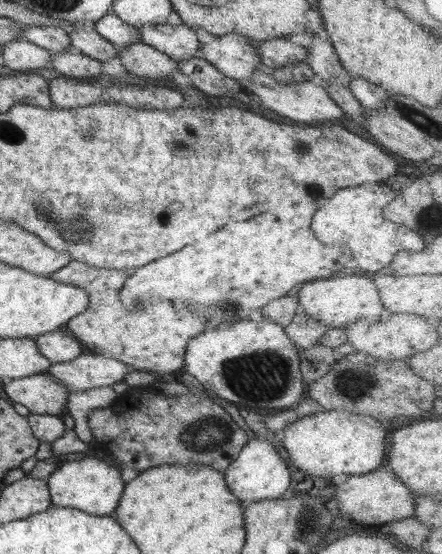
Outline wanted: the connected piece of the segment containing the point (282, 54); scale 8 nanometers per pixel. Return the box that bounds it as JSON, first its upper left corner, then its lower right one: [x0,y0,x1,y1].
[251,37,307,71]

